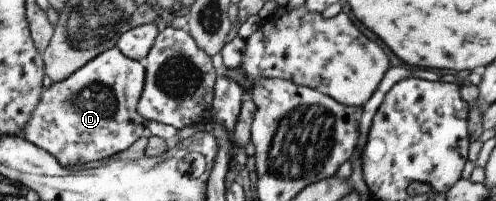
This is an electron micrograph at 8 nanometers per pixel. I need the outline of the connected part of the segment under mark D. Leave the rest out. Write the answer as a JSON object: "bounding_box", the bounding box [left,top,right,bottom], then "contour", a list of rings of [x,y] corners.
{"bounding_box":[22,46,150,168],"contour":[[[118,46],[107,49],[70,77],[43,89],[32,119],[23,127],[22,137],[49,151],[65,168],[107,160],[132,147],[148,131],[150,122],[138,111],[146,78],[145,62],[128,57]]]}

